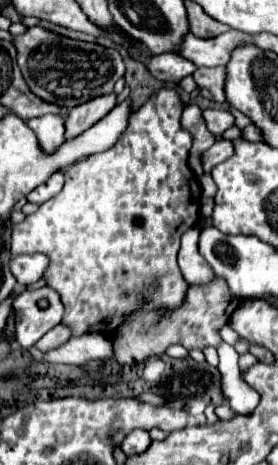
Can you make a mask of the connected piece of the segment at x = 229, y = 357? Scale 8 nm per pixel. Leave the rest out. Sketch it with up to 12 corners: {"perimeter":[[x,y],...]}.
{"perimeter":[[220,343],[218,371],[230,409],[252,413],[260,395],[240,379],[236,349]]}

